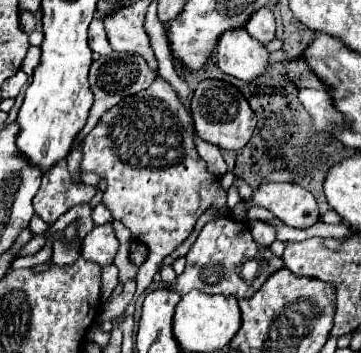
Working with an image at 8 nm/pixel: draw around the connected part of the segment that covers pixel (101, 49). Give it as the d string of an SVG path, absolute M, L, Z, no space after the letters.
M94 19L90 23L90 31L88 31L88 43L90 43L90 49L94 53L100 53L100 55L110 55L112 53L112 47L106 39L106 31L104 31L104 25L100 19Z

